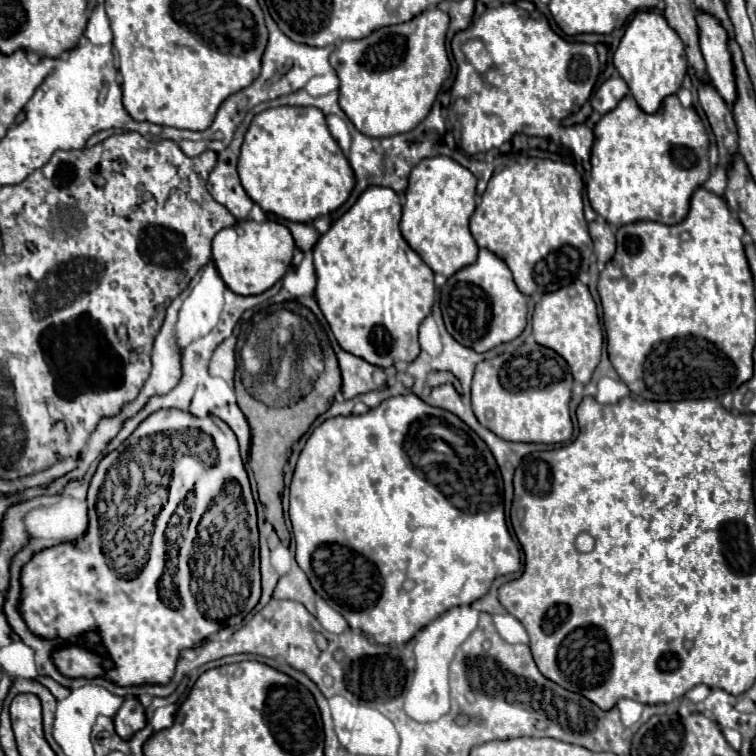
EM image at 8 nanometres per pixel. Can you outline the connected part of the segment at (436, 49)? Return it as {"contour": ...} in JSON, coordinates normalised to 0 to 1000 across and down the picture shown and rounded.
{"contour":[[[569,11],[545,29],[511,34],[479,53],[455,53],[437,77],[450,103],[450,143],[463,161],[487,180],[519,180],[545,172],[558,161],[585,114],[595,101],[590,69],[593,19]]]}

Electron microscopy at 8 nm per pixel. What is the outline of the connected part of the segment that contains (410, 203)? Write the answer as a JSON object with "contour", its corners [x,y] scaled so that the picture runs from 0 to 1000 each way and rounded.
{"contour":[[[593,206],[561,209],[545,222],[542,230],[542,243],[537,251],[537,267],[529,291],[532,312],[577,362],[598,365],[603,362],[603,357],[624,349],[632,336],[632,325],[619,304],[627,272],[630,235],[619,222],[608,220]]]}

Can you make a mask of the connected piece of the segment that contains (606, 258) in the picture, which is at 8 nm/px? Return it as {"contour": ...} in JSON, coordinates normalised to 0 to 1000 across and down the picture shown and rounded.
{"contour":[[[788,288],[786,294],[780,294],[780,312],[783,312],[786,333],[788,333],[791,344],[799,349],[807,347],[815,333],[815,315],[812,315],[810,299],[802,291]]]}

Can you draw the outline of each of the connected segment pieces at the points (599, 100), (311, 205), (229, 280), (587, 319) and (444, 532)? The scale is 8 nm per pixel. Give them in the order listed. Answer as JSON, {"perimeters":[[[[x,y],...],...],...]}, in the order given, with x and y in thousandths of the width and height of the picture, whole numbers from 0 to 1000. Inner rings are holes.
{"perimeters":[[[[807,103],[802,106],[780,130],[783,135],[783,143],[794,151],[802,151],[807,148],[825,127],[831,124],[831,114],[823,103]]],[[[370,140],[336,153],[315,209],[315,233],[325,257],[352,283],[410,296],[447,278],[468,249],[463,214],[439,183],[421,143]]],[[[362,291],[312,294],[310,299],[291,304],[280,320],[280,341],[291,368],[310,389],[317,392],[336,392],[360,381],[381,357],[386,333],[389,317],[384,304]]],[[[762,370],[730,389],[720,389],[717,397],[709,402],[704,415],[704,442],[714,458],[722,458],[738,466],[754,484],[759,505],[778,508],[783,500],[786,487],[794,479],[796,466],[796,434],[788,415],[788,399],[780,392],[778,381]]],[[[550,521],[521,524],[487,548],[434,553],[415,566],[386,630],[384,688],[392,717],[392,743],[405,757],[418,786],[447,807],[466,833],[476,831],[500,852],[542,849],[542,841],[582,812],[601,802],[622,802],[643,788],[659,762],[685,757],[690,749],[688,728],[667,685],[664,627],[643,585],[606,550],[563,534]],[[561,550],[577,550],[595,566],[595,590],[608,608],[566,614],[561,627],[571,640],[545,616],[542,603],[534,598],[534,579],[542,561]]]]}

